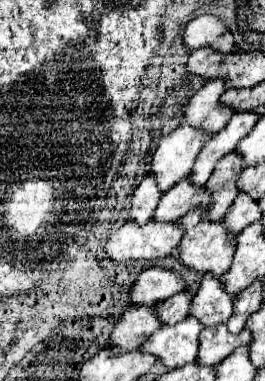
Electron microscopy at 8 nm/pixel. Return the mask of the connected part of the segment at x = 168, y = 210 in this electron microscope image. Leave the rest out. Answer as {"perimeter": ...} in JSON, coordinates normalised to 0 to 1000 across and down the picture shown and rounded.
{"perimeter":[[[698,462],[660,493],[630,499],[608,514],[608,530],[577,562],[577,577],[623,577],[653,583],[675,577],[691,562],[706,562],[728,546],[781,541],[796,530],[796,504],[781,504],[774,488],[721,483],[721,467]]]}

